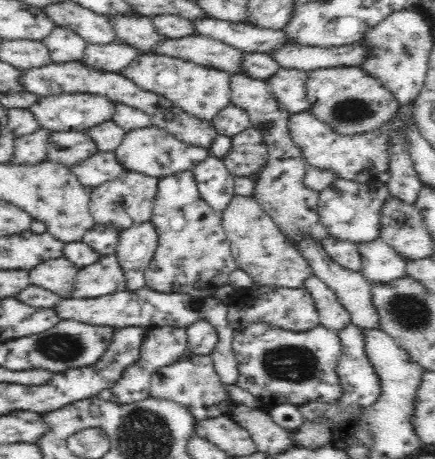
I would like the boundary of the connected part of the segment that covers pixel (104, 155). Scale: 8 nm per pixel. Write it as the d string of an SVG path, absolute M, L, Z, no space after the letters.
M97 151L91 158L68 166L69 170L86 188L98 187L103 182L116 179L124 169L116 161L113 151Z

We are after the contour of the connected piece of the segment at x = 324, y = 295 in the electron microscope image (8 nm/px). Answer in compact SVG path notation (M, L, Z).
M312 276L307 278L304 287L317 308L320 325L338 331L351 323L350 313L340 304L338 297L322 280Z

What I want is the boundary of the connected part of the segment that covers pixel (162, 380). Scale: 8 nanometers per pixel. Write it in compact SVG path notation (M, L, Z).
M187 351L180 360L159 368L151 378L150 394L154 398L173 400L187 406L198 421L228 415L234 402L224 393L224 384L209 355L195 355Z

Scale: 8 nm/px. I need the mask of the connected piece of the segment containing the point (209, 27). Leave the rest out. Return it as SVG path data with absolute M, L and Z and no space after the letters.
M206 16L191 21L194 34L226 43L243 53L266 53L289 42L284 31L261 29L243 22Z

